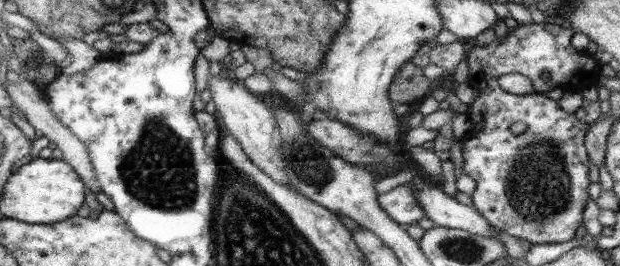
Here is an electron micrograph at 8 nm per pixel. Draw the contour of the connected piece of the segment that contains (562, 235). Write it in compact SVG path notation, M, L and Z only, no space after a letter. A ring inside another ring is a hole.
M549 22L543 24L518 24L516 28L509 29L505 38L495 38L487 46L473 46L466 53L469 64L467 84L475 88L479 95L468 104L466 111L473 127L469 134L462 139L463 173L471 176L476 182L476 188L471 194L473 207L495 229L504 230L515 238L528 240L531 244L549 244L551 242L562 243L573 239L575 230L579 228L581 220L585 216L586 206L591 201L587 188L591 184L589 180L589 158L583 146L583 138L589 124L579 120L574 113L569 114L559 108L557 101L545 96L547 90L557 87L570 87L572 89L583 86L595 85L598 87L597 76L601 74L601 68L597 66L594 56L587 53L579 54L571 46L571 36L575 34L573 29ZM541 72L551 72L549 80L541 78ZM502 74L522 74L533 83L533 94L517 96L511 92L505 92L499 86L498 78ZM523 122L527 125L525 132L515 135L511 132L512 124Z

